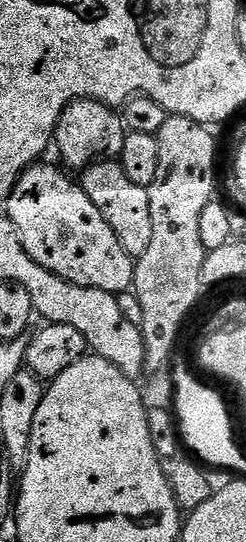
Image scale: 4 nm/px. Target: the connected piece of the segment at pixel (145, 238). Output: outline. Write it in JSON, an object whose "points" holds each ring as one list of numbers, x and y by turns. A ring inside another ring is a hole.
{"points":[[113,159,90,165,80,174,79,184,87,199,91,199,95,207,99,207,99,215,103,215,103,219,111,223,111,231,115,231,123,251,127,251,127,255,134,259,141,257,153,238,149,190,139,187,139,183,131,183,131,179,127,179,127,171,123,171,121,164]]}

